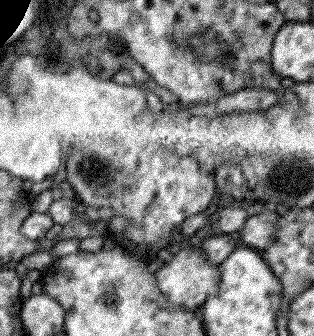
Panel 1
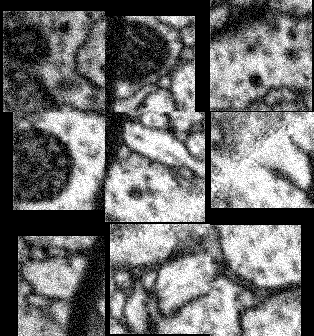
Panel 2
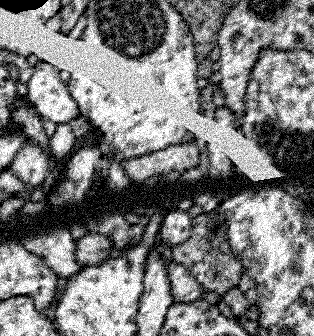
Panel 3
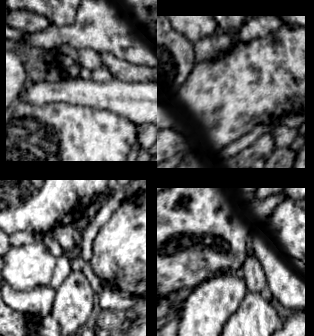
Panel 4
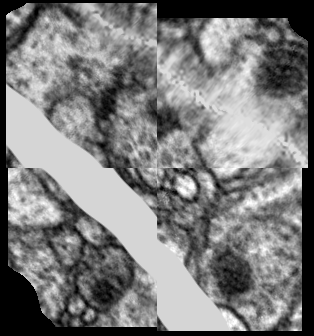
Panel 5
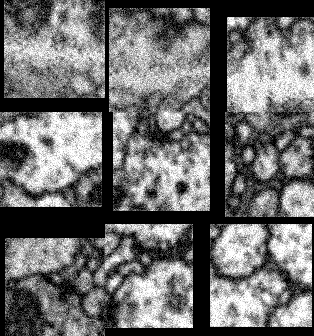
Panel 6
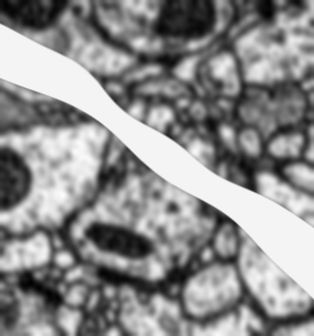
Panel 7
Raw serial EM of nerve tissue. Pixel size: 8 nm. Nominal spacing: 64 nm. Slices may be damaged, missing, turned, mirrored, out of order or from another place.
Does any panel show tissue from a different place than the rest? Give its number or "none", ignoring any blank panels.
none

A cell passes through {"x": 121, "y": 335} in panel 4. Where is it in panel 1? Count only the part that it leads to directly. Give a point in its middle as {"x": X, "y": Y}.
{"x": 43, "y": 318}

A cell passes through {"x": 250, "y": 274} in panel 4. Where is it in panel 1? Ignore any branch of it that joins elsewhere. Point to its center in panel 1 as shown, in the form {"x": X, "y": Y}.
{"x": 217, "y": 250}

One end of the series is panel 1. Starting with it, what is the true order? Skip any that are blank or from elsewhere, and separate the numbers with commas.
1, 6, 5, 7, 3, 2, 4

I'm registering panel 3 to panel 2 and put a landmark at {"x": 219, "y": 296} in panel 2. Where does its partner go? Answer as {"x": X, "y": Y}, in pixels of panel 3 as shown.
{"x": 35, "y": 276}

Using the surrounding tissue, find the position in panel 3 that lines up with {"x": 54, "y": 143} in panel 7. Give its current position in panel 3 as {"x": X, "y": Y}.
{"x": 178, "y": 76}

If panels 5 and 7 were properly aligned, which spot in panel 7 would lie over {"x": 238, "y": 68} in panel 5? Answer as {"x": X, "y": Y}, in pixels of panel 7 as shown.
{"x": 28, "y": 212}

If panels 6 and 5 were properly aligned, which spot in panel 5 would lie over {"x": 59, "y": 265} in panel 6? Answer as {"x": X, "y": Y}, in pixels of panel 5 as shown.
{"x": 208, "y": 28}

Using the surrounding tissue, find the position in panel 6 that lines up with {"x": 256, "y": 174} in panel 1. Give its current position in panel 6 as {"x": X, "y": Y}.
{"x": 260, "y": 116}

